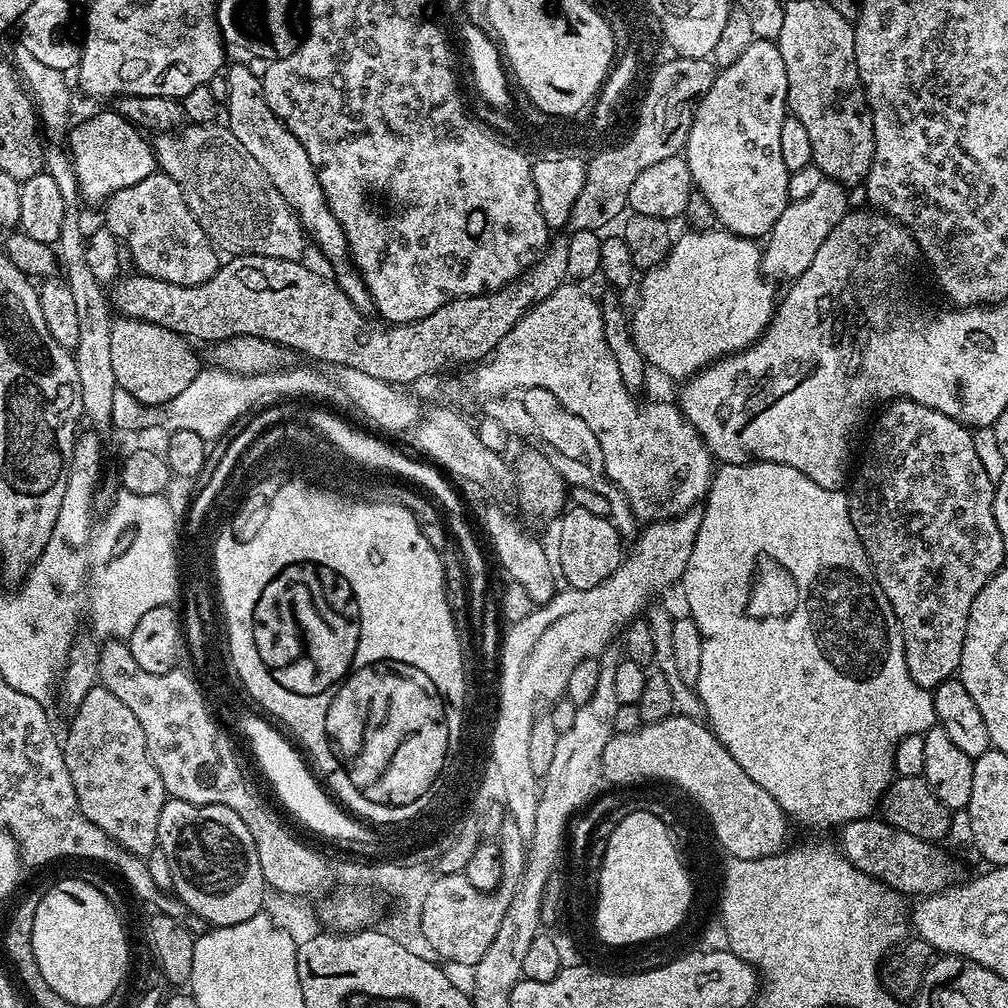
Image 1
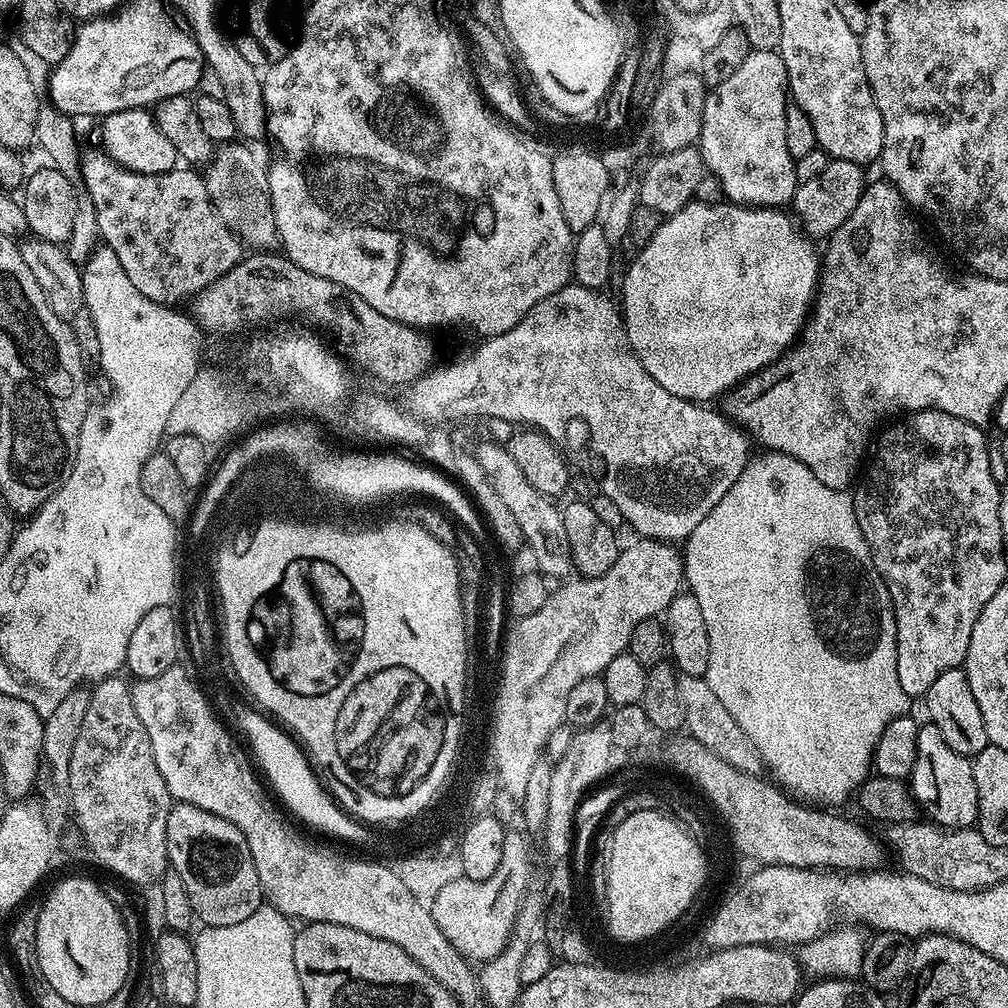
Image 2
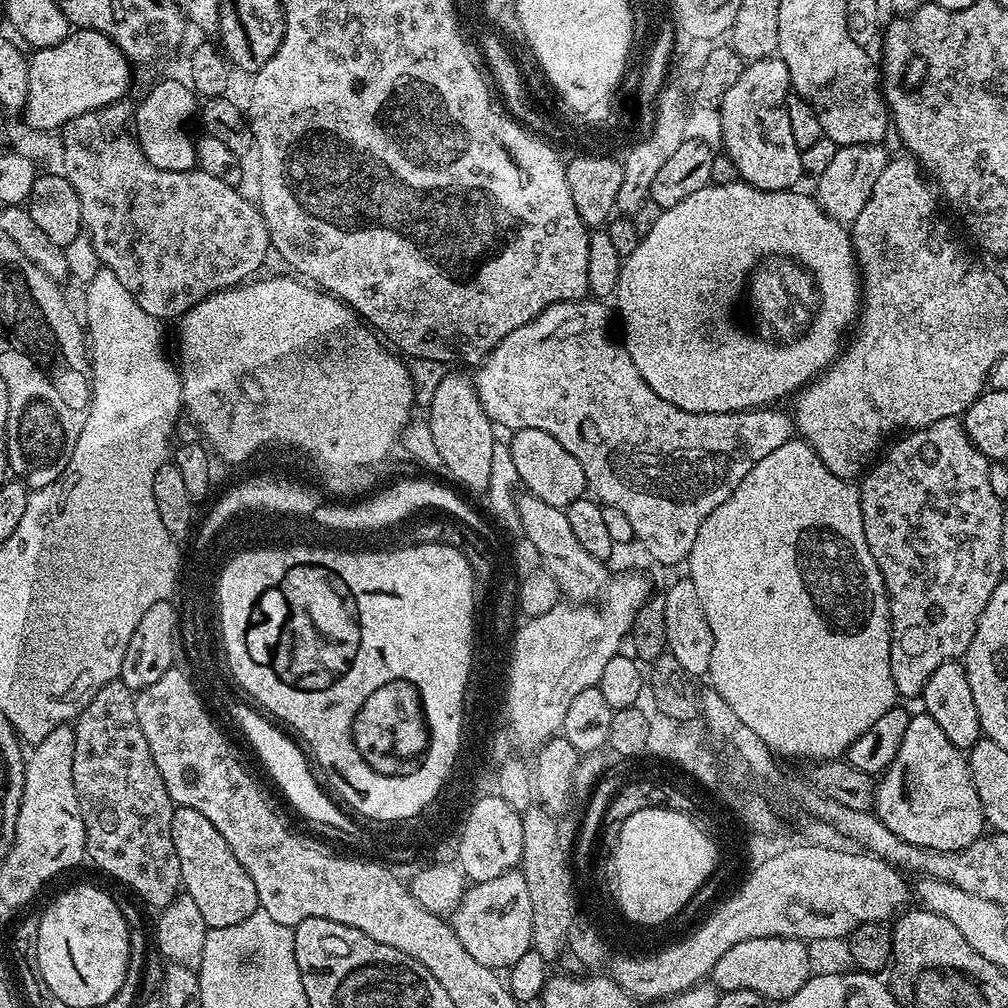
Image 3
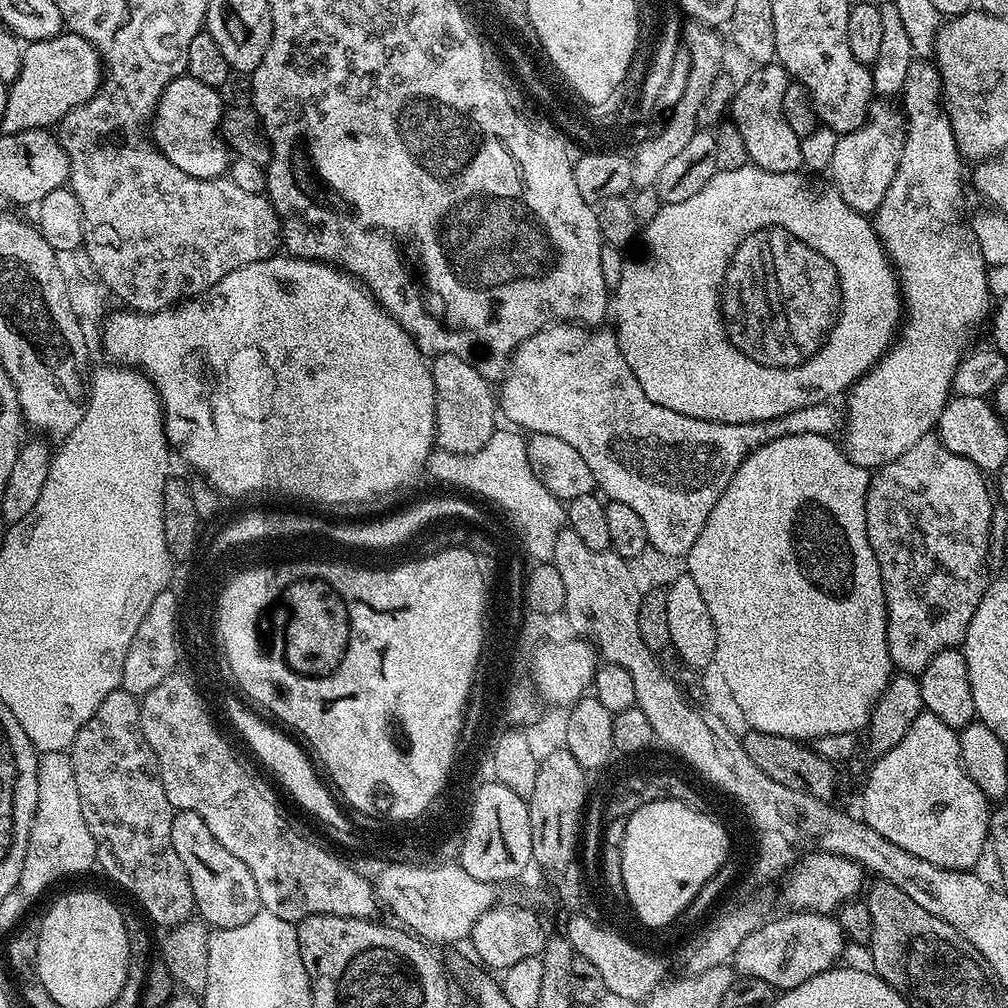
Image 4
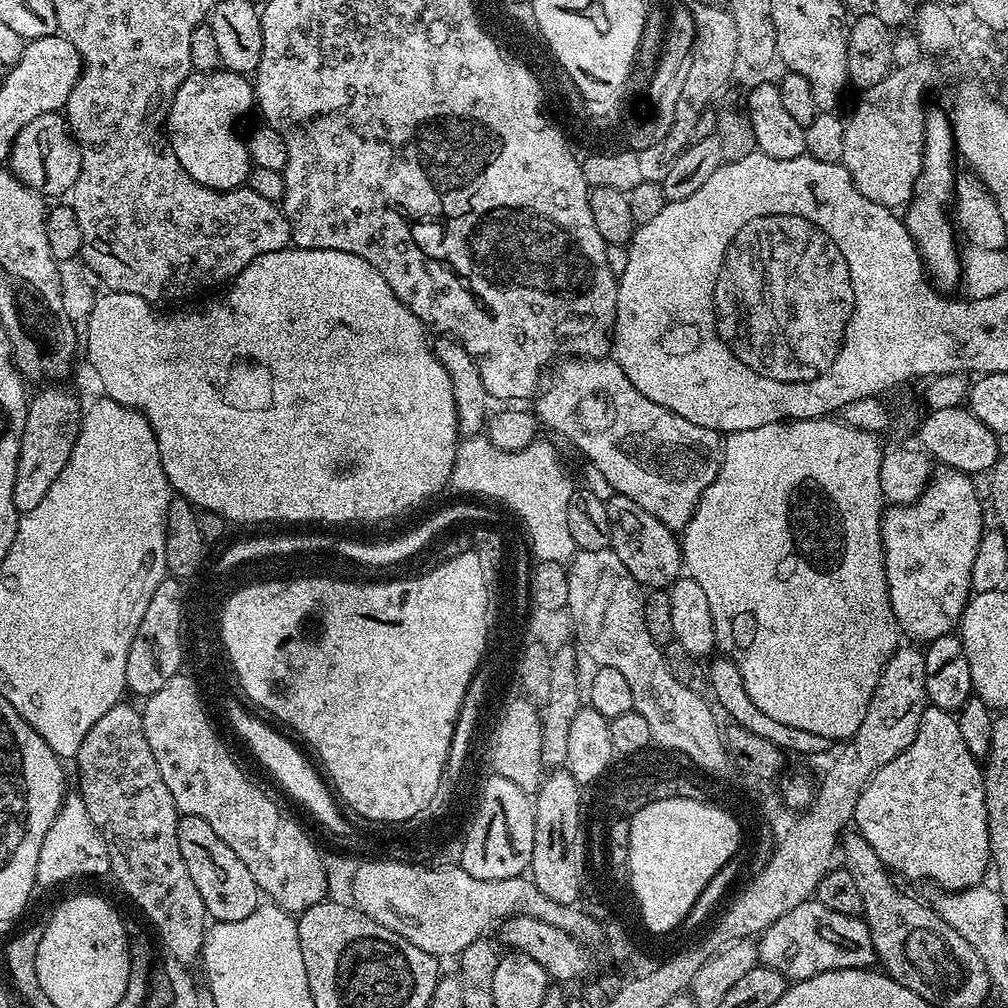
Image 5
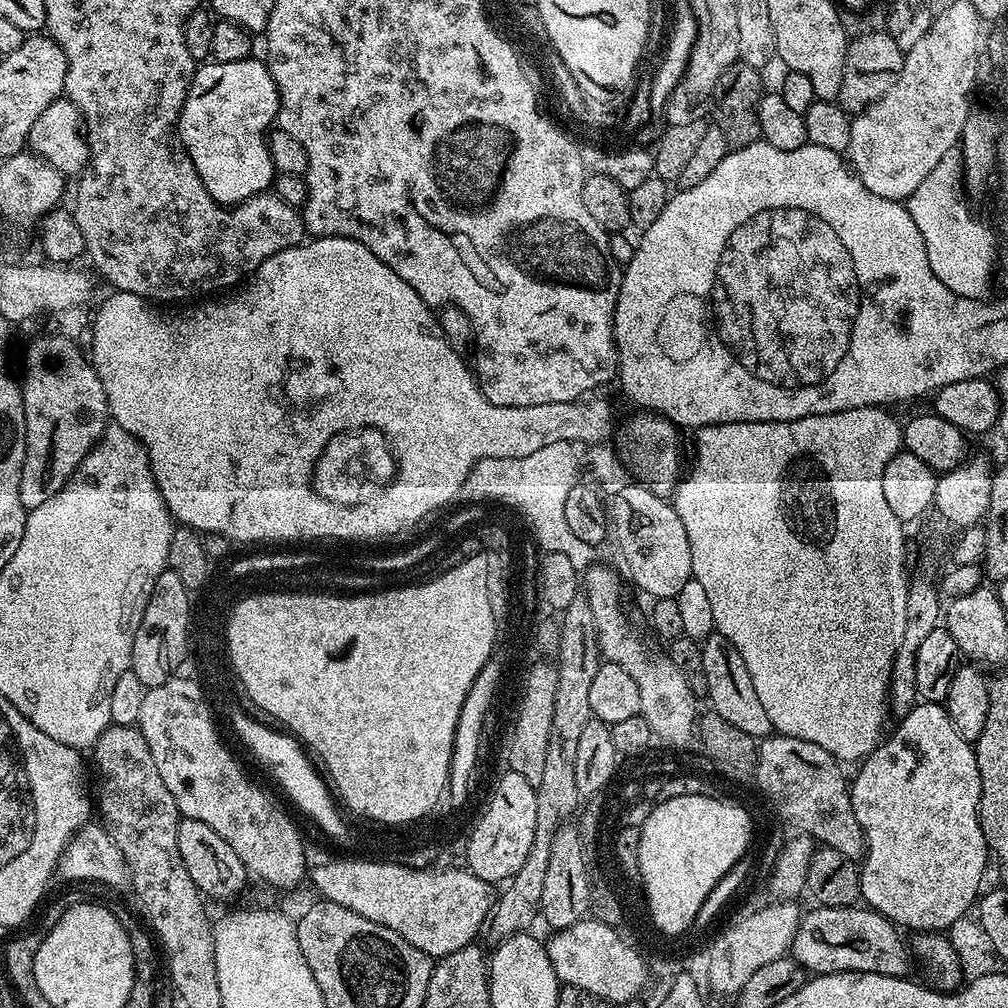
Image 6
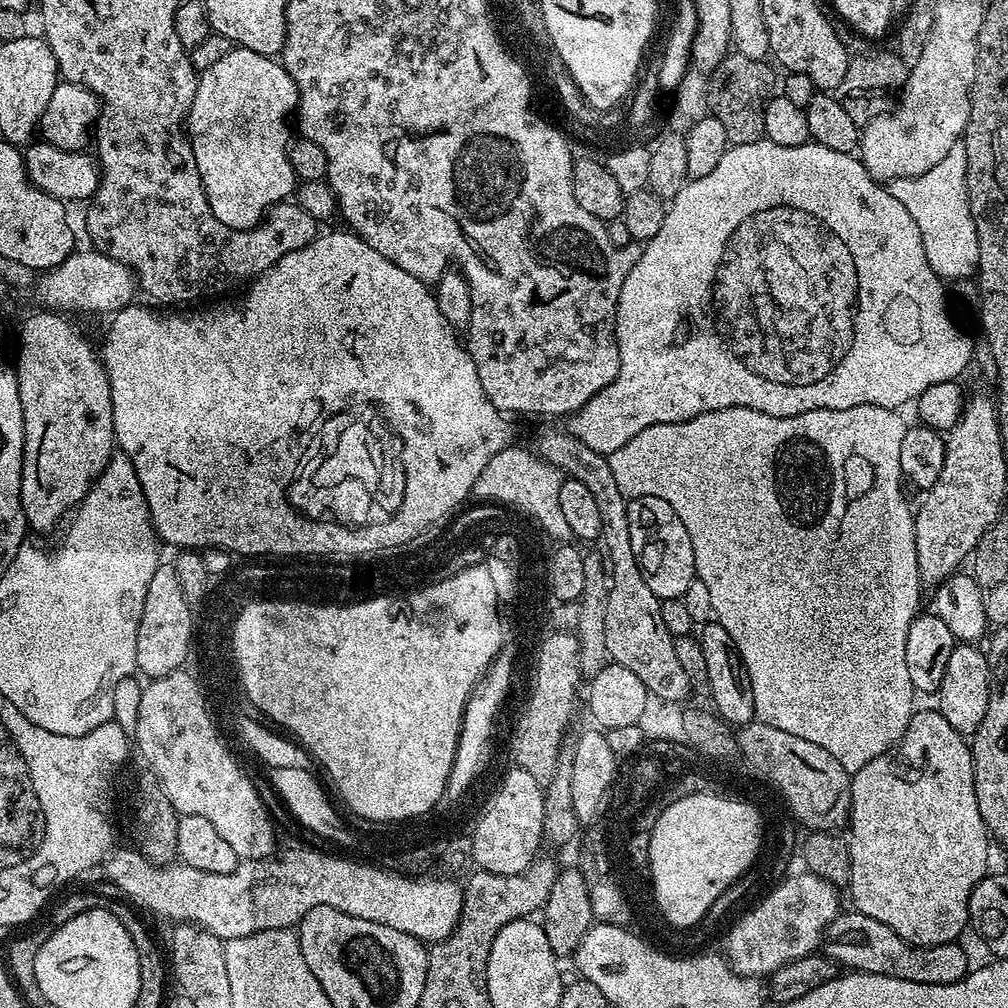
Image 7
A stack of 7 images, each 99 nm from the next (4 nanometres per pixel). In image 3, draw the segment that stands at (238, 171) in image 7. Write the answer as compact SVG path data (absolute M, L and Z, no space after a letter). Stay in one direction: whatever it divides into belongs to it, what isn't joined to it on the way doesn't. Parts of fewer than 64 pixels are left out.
M183 79L164 80L156 84L144 96L144 101L134 108L134 135L140 141L140 149L146 154L148 161L163 172L191 172L197 167L196 146L193 133L188 133L188 119L198 112L198 97Z

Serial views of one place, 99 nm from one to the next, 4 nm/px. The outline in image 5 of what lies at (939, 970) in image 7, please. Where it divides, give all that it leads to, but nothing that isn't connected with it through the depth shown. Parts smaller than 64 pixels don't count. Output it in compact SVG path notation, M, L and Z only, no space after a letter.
M815 898L802 902L802 906L794 906L790 914L782 914L778 922L771 924L758 937L758 960L763 967L778 970L790 982L814 978L823 972L846 970L847 968L871 969L877 963L874 942L871 941L867 922L860 916L834 914L834 910L826 910Z

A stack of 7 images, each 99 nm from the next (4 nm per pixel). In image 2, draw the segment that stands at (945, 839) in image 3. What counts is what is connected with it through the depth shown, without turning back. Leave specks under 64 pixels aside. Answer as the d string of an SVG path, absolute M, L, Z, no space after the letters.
M931 722L920 724L918 750L910 775L910 796L920 803L927 819L942 829L971 829L978 814L978 786L974 786L972 761L967 756L950 750L938 726Z

